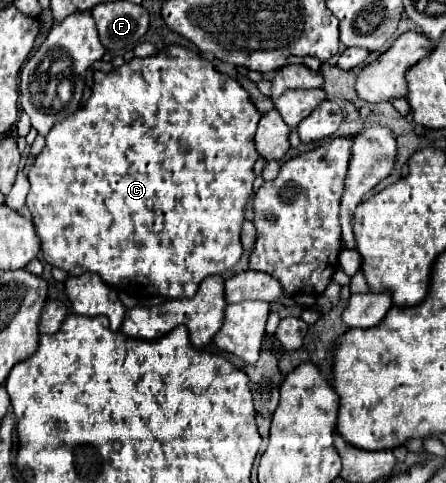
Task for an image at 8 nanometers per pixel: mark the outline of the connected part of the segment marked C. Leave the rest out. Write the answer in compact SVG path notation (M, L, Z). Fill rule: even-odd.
M178 45L164 49L154 57L144 57L144 59L134 57L132 61L124 63L120 69L112 73L96 71L90 99L76 113L72 113L70 117L66 117L64 121L52 127L52 133L48 133L46 137L46 147L42 149L42 153L36 157L34 165L28 171L32 187L26 205L32 213L32 221L42 243L42 259L52 267L66 271L68 275L80 275L86 271L98 273L104 283L118 289L122 283L122 289L126 291L144 289L146 293L170 297L170 299L194 297L204 277L220 275L232 269L242 255L240 227L244 223L244 207L252 195L252 183L254 183L252 165L258 159L258 151L254 147L254 133L258 121L260 121L260 113L256 111L252 101L248 99L248 93L242 89L238 81L218 73L210 61Z

